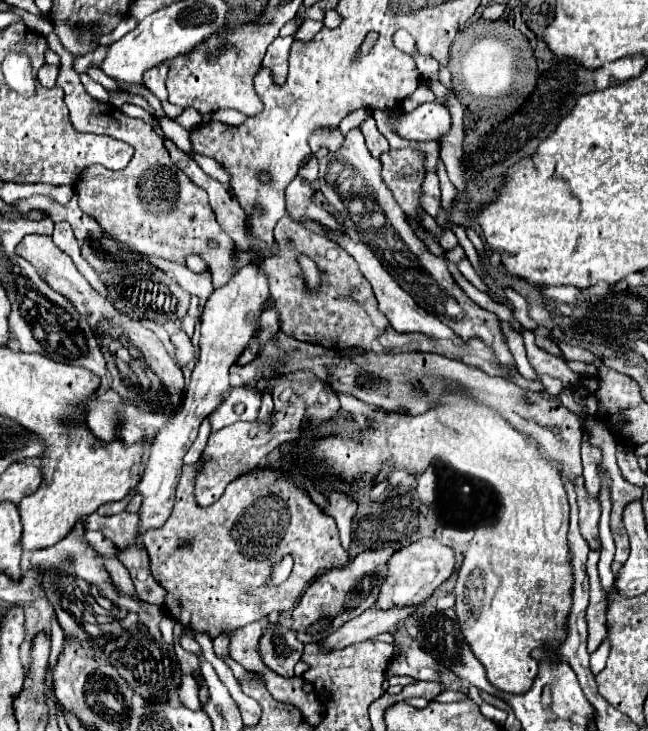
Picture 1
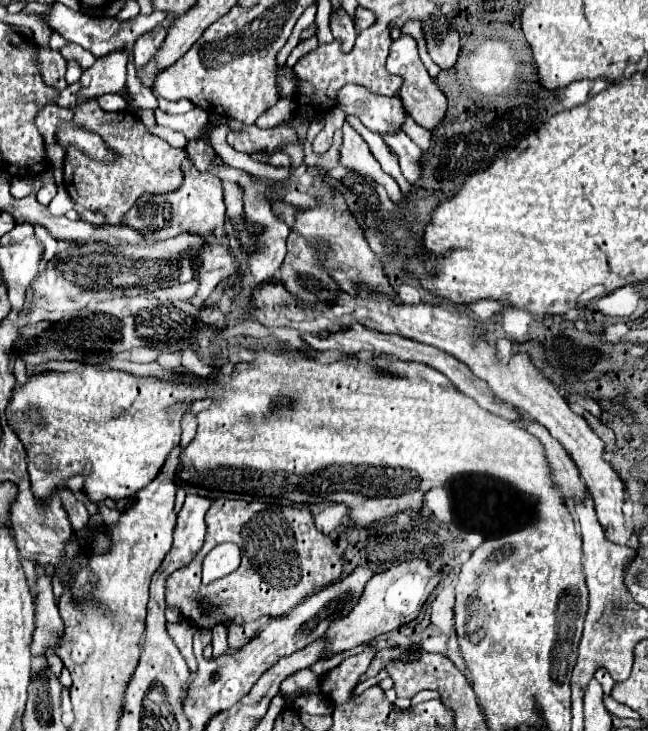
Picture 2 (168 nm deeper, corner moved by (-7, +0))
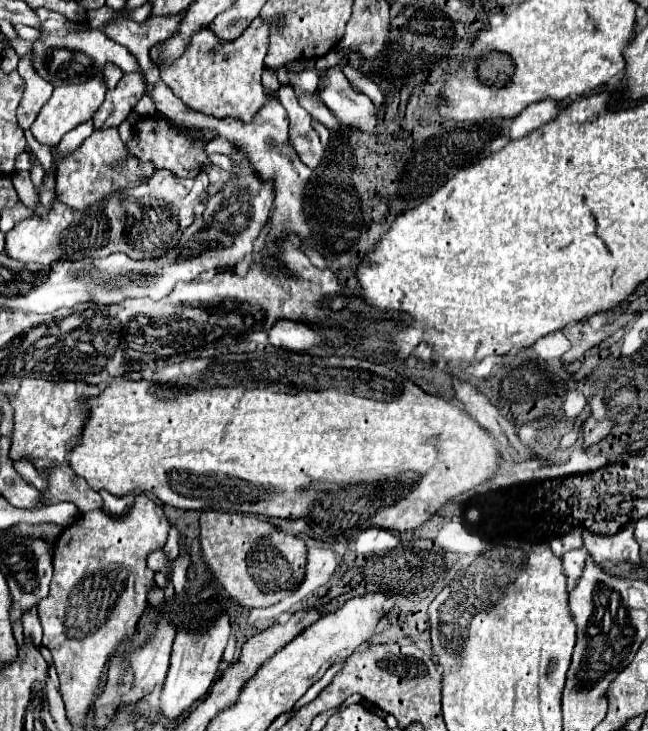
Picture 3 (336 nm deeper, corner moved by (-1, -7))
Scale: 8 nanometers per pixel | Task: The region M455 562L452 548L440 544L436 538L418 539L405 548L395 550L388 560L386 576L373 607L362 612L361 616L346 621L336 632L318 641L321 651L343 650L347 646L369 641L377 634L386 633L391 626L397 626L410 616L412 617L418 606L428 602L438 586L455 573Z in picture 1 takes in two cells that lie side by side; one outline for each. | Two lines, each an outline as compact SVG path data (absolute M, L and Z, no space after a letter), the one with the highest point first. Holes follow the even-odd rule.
M436 538L418 539L405 548L395 550L387 563L387 572L379 589L373 608L391 610L393 608L417 607L433 596L434 591L455 573L456 558L452 548L440 544Z
M373 607L362 612L361 616L348 620L336 632L318 641L321 651L343 650L360 642L369 641L377 634L386 633L392 626L397 626L404 620L415 615L417 607L393 608L377 610Z

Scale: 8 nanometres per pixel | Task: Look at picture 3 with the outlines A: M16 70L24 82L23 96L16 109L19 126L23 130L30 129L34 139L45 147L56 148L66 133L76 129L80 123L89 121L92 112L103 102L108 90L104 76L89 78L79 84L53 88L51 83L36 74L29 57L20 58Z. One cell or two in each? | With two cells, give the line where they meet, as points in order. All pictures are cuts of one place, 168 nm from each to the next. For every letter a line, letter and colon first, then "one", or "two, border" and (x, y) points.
A: two, border (54, 88), (50, 97), (30, 124), (30, 128)

